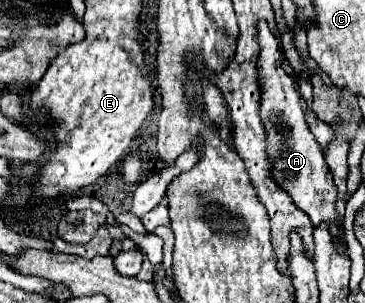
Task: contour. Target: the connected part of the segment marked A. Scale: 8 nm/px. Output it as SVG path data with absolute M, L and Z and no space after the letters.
M267 23L259 25L259 43L261 43L261 55L259 55L259 85L261 85L261 121L267 129L267 153L273 161L273 175L279 187L283 187L293 203L303 209L309 217L313 227L319 227L321 223L329 223L329 231L333 231L333 243L337 243L337 251L343 251L347 247L345 233L341 223L337 223L337 187L333 187L333 179L329 175L329 169L325 167L323 151L317 145L315 137L311 135L303 111L299 105L297 85L299 79L307 79L305 73L297 73L297 79L291 79L283 69L281 61L285 55L277 49L275 37L269 31Z

